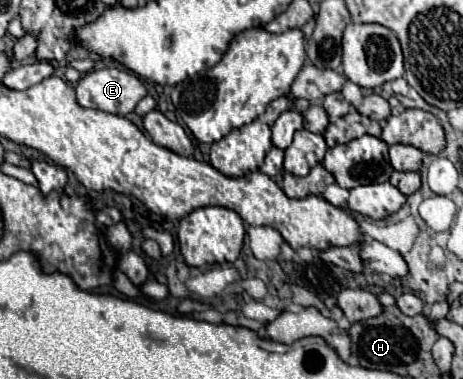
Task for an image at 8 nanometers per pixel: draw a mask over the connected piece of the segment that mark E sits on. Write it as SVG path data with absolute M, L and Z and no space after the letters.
M102 66L86 72L76 84L76 100L82 108L126 116L146 96L144 84L130 72Z

